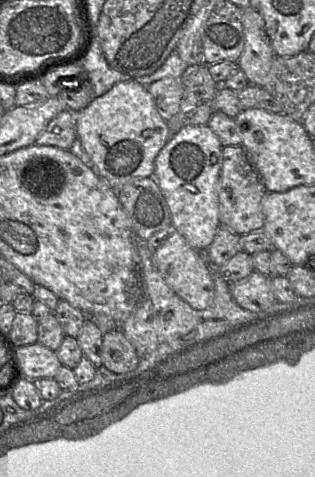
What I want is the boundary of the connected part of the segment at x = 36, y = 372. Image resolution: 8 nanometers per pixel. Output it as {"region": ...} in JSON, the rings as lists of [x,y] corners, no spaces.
{"region":[[[39,342],[18,346],[17,354],[24,377],[30,380],[55,378],[62,366],[57,352]]]}

